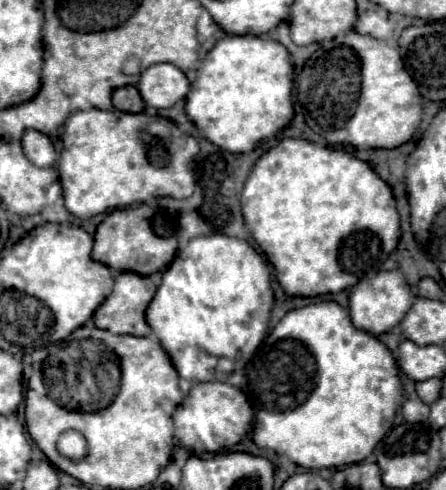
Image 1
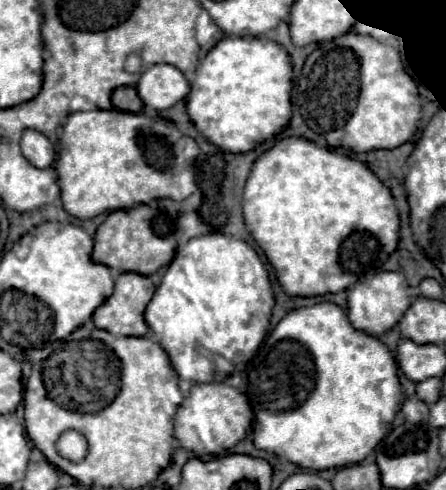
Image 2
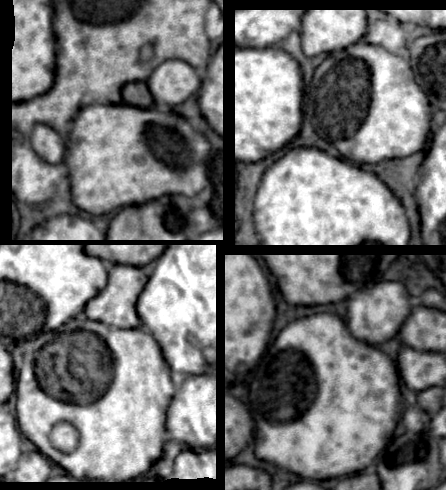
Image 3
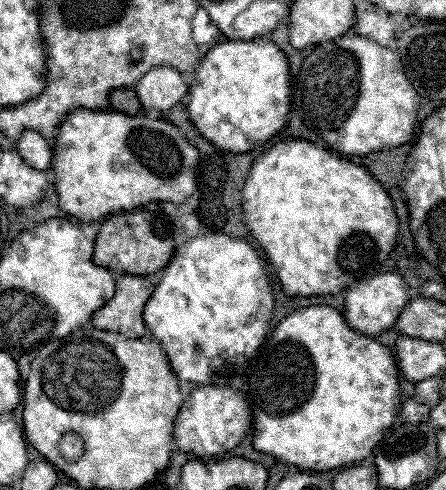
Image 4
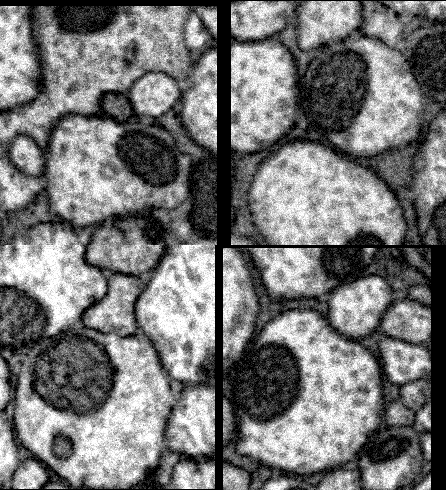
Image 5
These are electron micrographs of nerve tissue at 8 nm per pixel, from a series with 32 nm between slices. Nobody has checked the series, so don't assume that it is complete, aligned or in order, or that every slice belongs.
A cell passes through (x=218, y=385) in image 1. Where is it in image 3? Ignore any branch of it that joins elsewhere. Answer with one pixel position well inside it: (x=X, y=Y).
(x=208, y=409)

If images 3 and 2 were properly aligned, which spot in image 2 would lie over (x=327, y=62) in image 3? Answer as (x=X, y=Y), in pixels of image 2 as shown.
(x=316, y=53)

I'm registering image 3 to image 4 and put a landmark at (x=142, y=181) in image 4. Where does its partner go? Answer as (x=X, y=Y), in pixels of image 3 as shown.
(x=154, y=176)

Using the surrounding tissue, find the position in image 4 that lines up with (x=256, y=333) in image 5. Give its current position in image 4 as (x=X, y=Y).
(x=271, y=330)

